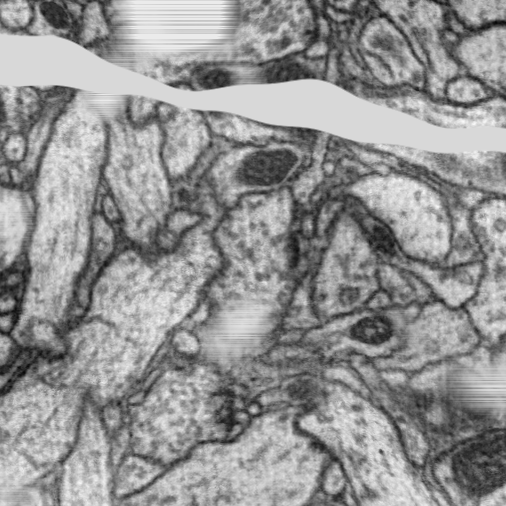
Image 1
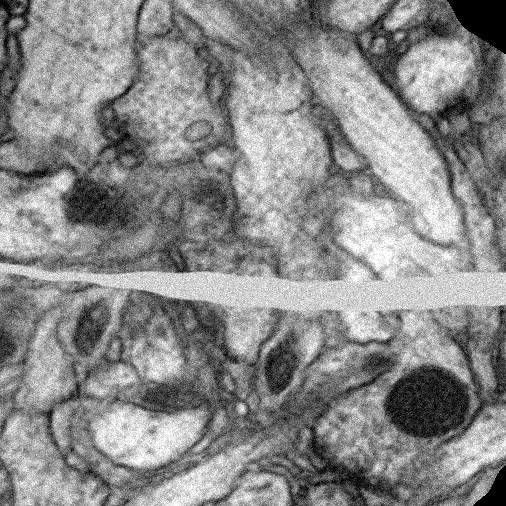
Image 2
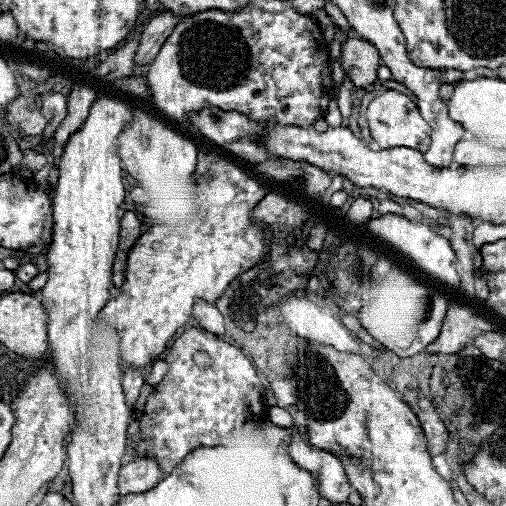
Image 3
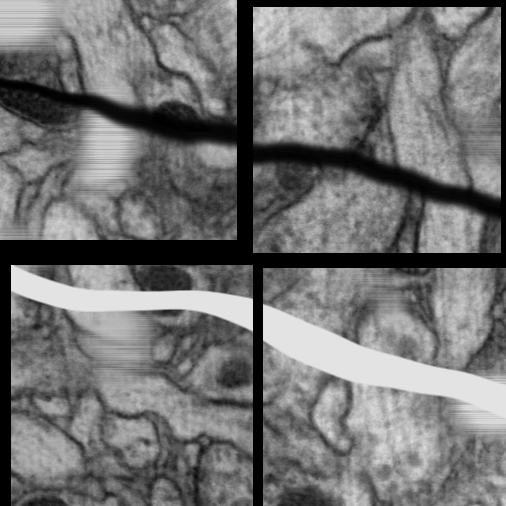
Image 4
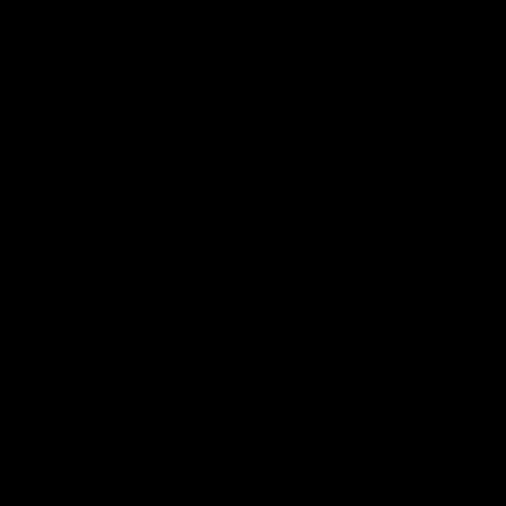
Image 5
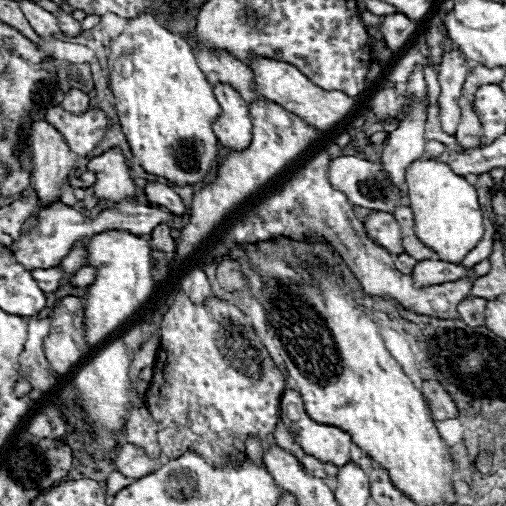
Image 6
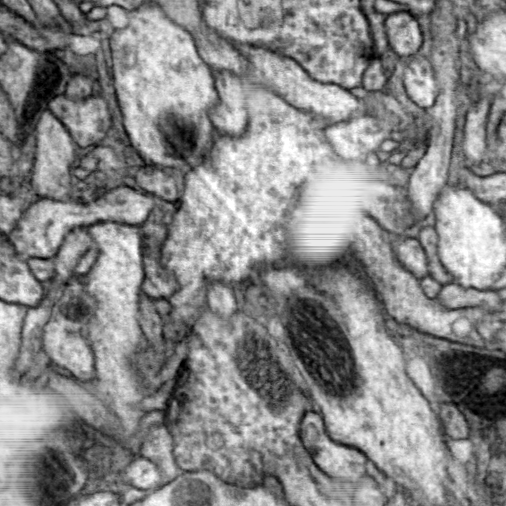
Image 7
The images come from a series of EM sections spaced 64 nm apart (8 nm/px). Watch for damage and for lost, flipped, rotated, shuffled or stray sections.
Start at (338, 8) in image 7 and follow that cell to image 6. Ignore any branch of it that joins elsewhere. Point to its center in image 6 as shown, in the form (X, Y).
(315, 25)

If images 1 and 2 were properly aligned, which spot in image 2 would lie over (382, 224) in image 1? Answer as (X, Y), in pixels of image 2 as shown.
(161, 408)

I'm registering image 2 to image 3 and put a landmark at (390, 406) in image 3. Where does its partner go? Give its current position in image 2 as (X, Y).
(37, 249)

